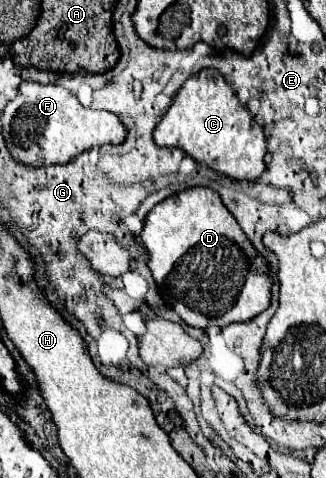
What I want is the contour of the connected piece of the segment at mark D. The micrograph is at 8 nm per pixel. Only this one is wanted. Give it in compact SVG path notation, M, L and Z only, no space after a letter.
M187 188L159 202L145 218L141 242L159 294L193 328L249 322L269 308L271 276L237 220L209 188Z

